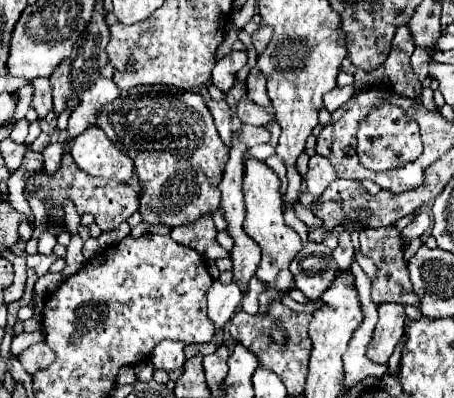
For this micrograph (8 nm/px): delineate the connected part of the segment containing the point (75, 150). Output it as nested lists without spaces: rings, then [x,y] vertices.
[[[91,125],[81,135],[77,135],[71,141],[69,153],[83,171],[99,179],[127,183],[135,173],[131,157],[115,149],[115,145],[97,125]]]

